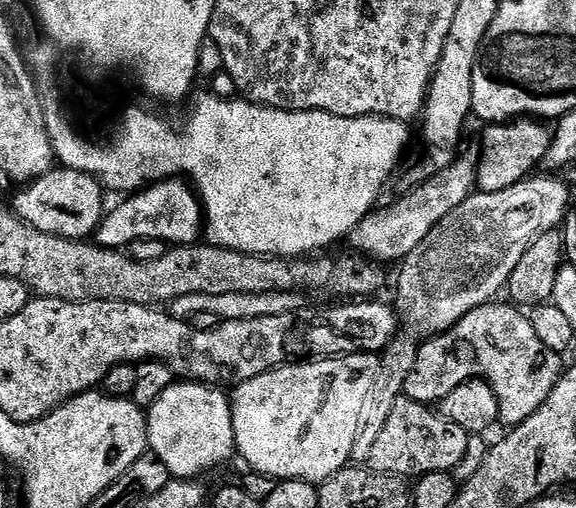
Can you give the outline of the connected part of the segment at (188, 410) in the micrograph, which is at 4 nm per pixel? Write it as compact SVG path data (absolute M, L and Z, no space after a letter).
M175 381L148 407L146 440L149 449L168 468L171 478L201 479L235 457L231 399L221 389L200 382Z

